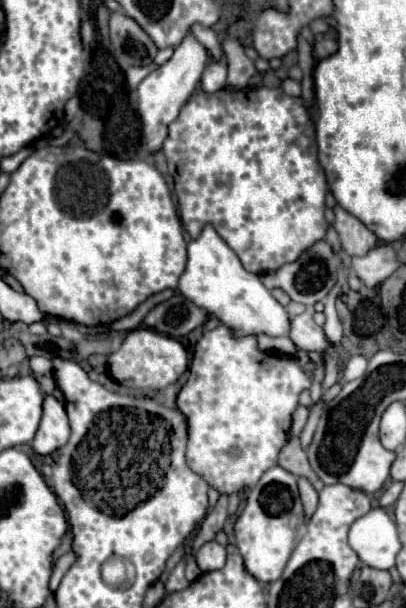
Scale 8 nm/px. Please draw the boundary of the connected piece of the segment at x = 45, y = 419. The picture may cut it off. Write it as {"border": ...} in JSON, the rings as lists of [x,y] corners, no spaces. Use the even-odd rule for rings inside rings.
{"border":[[[44,396],[44,406],[42,406],[42,420],[38,426],[38,432],[32,440],[32,448],[46,456],[64,446],[70,438],[70,426],[66,418],[64,404],[58,402],[54,396]]]}

